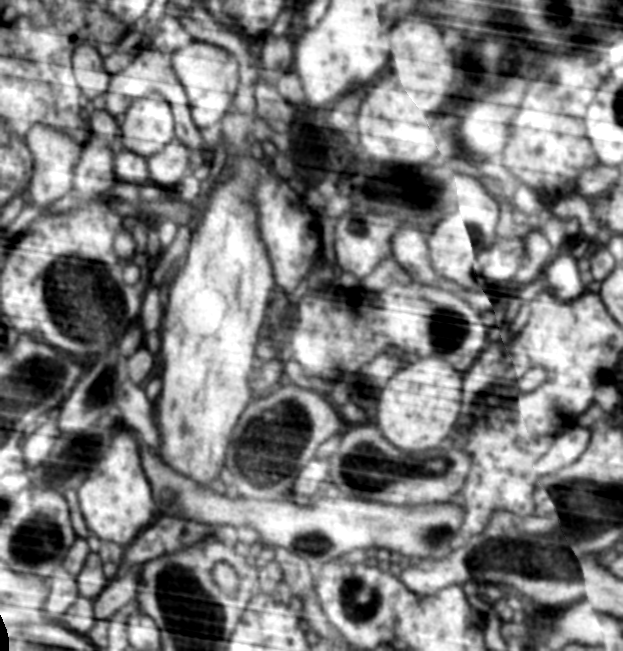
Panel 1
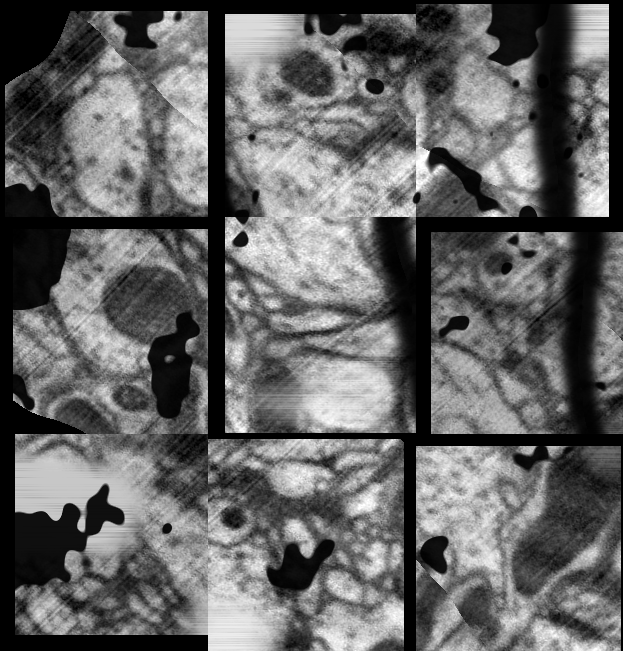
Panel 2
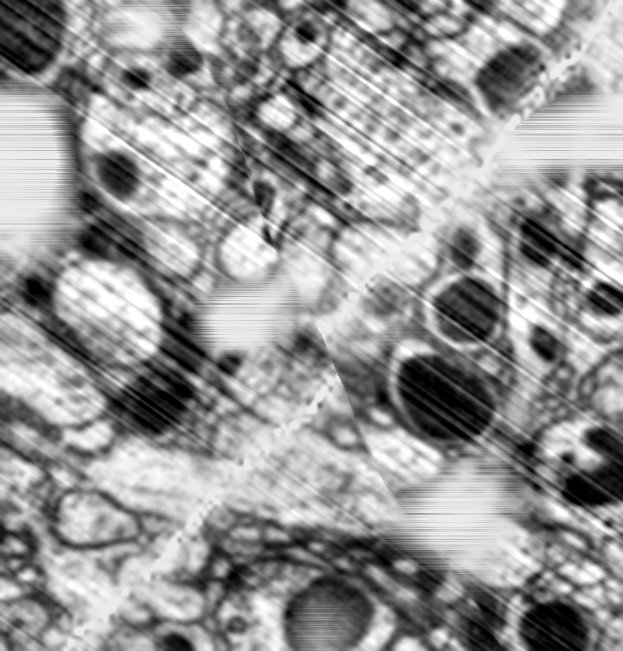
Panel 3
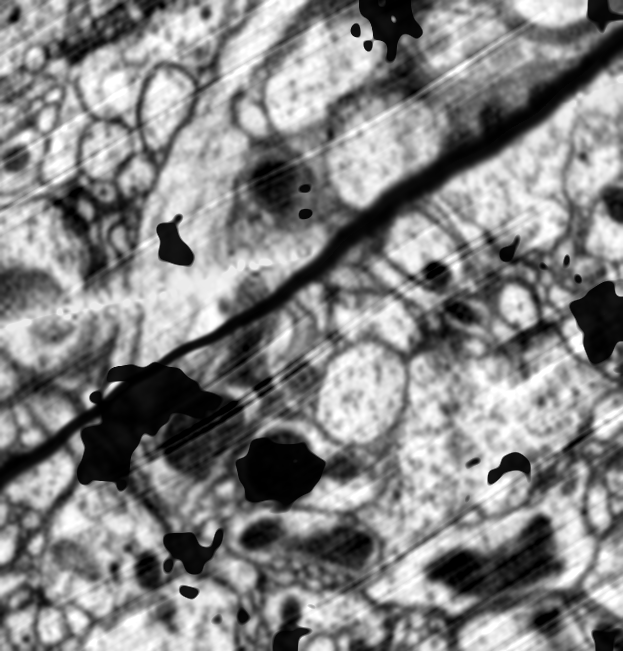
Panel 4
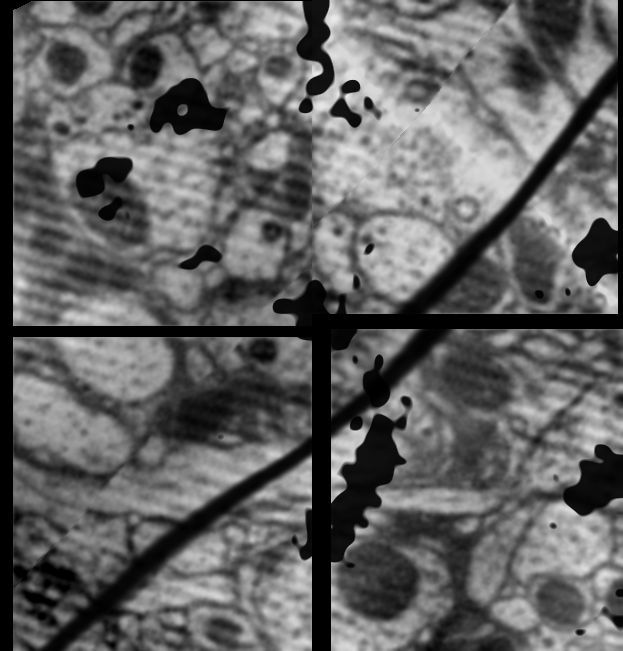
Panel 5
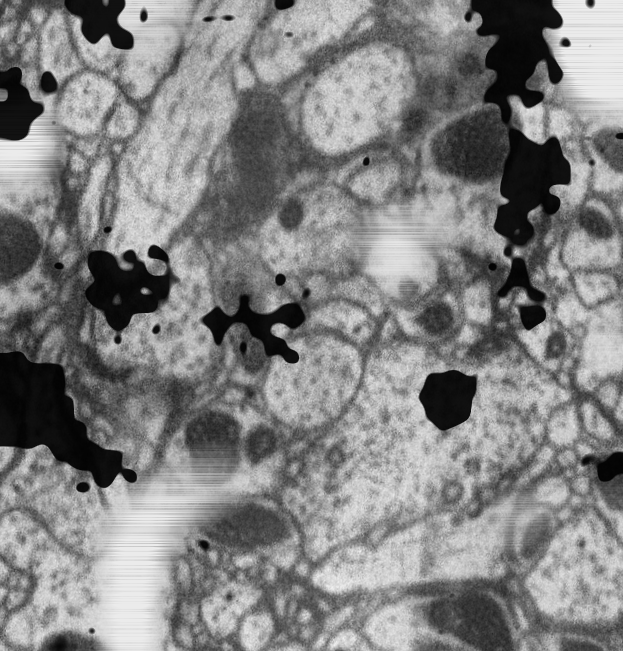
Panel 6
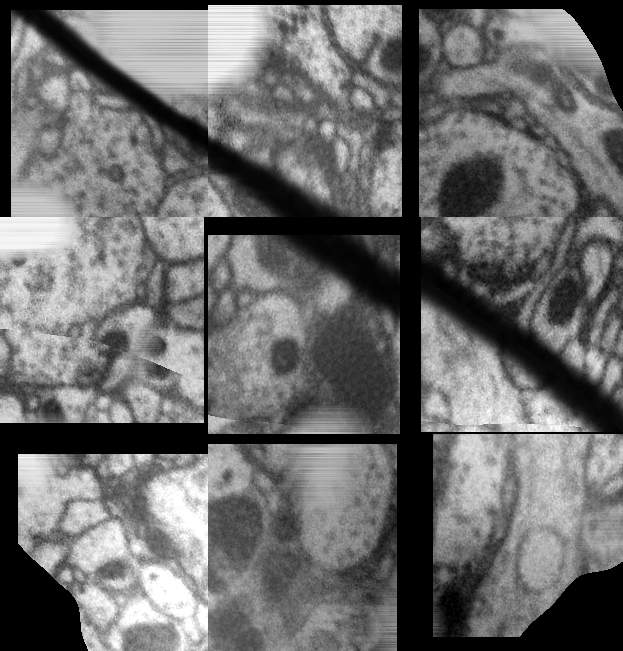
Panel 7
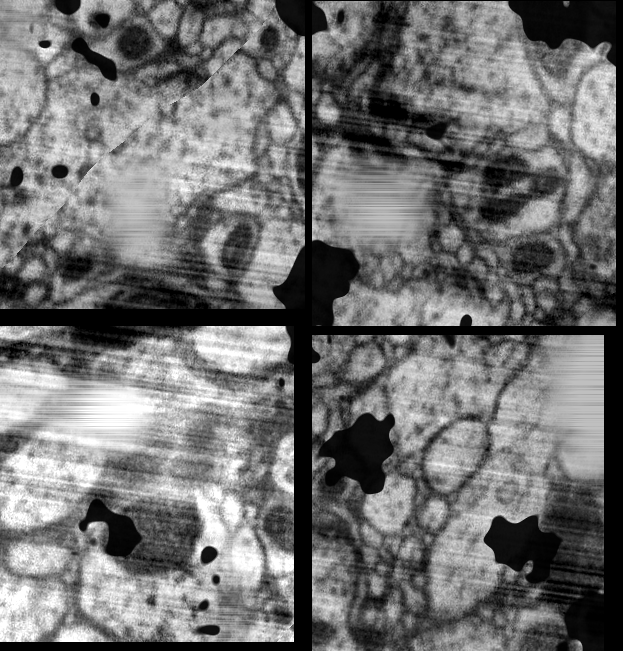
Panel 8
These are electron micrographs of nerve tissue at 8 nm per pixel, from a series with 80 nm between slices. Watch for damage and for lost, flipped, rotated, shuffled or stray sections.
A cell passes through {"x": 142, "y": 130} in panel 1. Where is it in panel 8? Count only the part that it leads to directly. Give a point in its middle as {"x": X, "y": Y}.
{"x": 389, "y": 504}

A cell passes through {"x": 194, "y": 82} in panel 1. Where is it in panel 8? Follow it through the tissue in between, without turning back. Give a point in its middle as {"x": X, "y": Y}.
{"x": 458, "y": 453}

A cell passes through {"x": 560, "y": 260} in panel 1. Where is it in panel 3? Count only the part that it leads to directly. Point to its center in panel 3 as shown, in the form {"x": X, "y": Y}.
{"x": 278, "y": 112}

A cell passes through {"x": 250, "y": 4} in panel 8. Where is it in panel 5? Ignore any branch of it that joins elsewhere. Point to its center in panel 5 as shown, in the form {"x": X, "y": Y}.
{"x": 209, "y": 46}

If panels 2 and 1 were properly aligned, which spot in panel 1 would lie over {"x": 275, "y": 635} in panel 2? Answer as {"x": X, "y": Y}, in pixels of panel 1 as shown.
{"x": 570, "y": 402}

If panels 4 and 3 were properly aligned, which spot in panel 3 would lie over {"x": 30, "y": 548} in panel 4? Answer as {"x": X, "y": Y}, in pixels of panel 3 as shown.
{"x": 586, "y": 549}

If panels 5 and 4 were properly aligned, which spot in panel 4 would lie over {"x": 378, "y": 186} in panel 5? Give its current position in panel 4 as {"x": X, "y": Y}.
{"x": 434, "y": 383}

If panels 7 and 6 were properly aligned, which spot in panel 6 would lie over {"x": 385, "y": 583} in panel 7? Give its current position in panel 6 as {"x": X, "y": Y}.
{"x": 382, "y": 8}

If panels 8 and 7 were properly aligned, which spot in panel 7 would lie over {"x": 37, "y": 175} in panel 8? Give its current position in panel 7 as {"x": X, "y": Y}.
{"x": 117, "y": 201}

